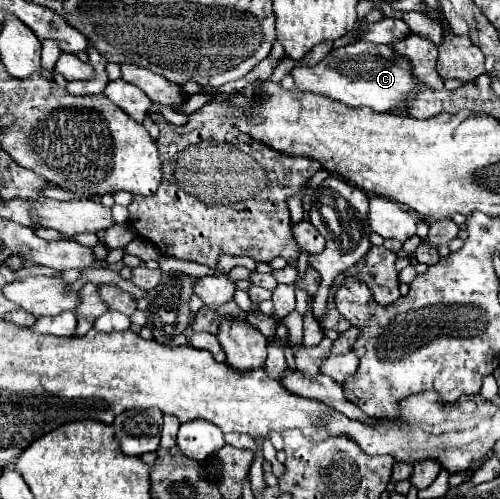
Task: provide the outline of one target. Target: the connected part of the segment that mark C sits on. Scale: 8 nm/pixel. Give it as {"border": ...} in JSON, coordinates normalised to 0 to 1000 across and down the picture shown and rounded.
{"border":[[[698,86],[682,98],[662,98],[634,130],[590,130],[582,154],[598,182],[642,186],[694,214],[742,214],[758,226],[806,222],[810,206],[838,178],[838,166],[818,142],[818,126],[802,118],[778,90],[750,86]]]}

